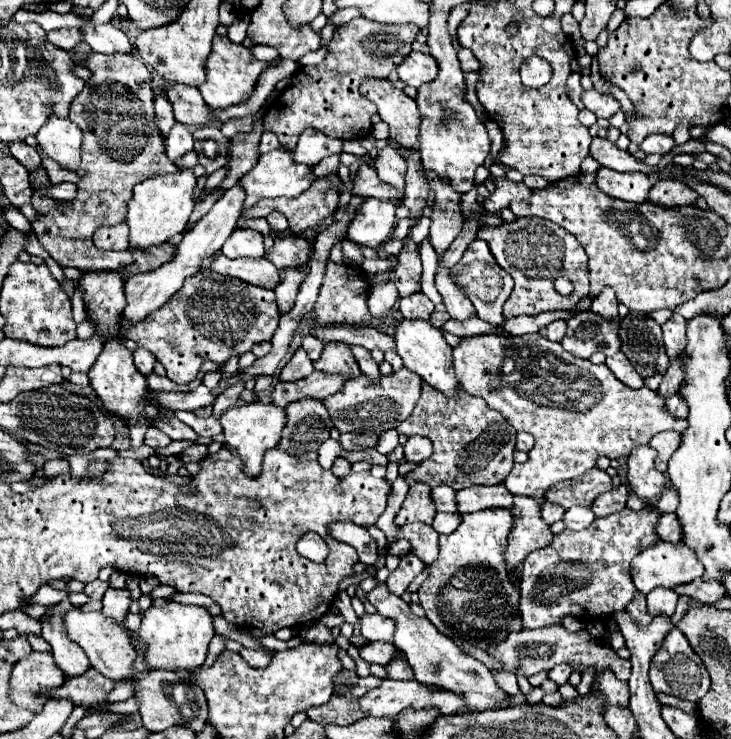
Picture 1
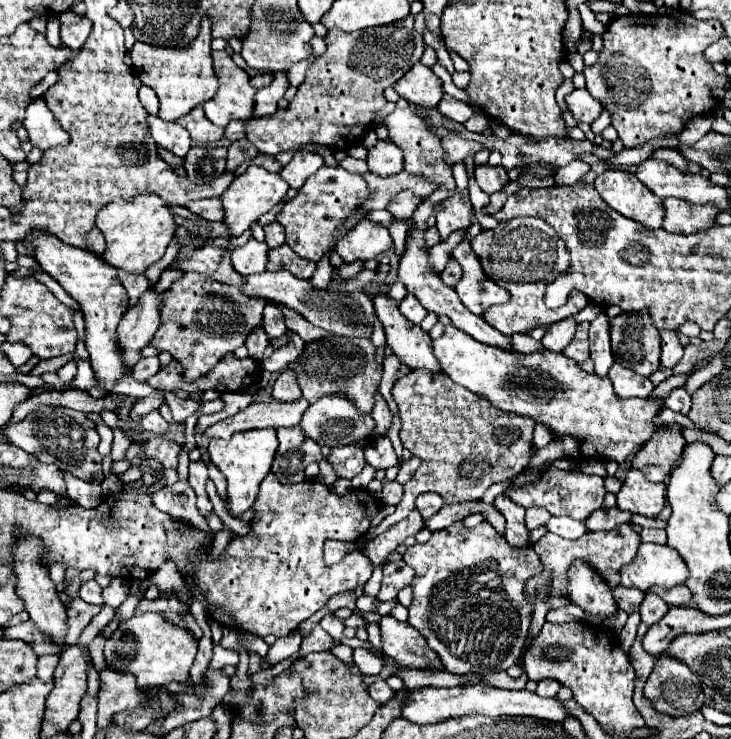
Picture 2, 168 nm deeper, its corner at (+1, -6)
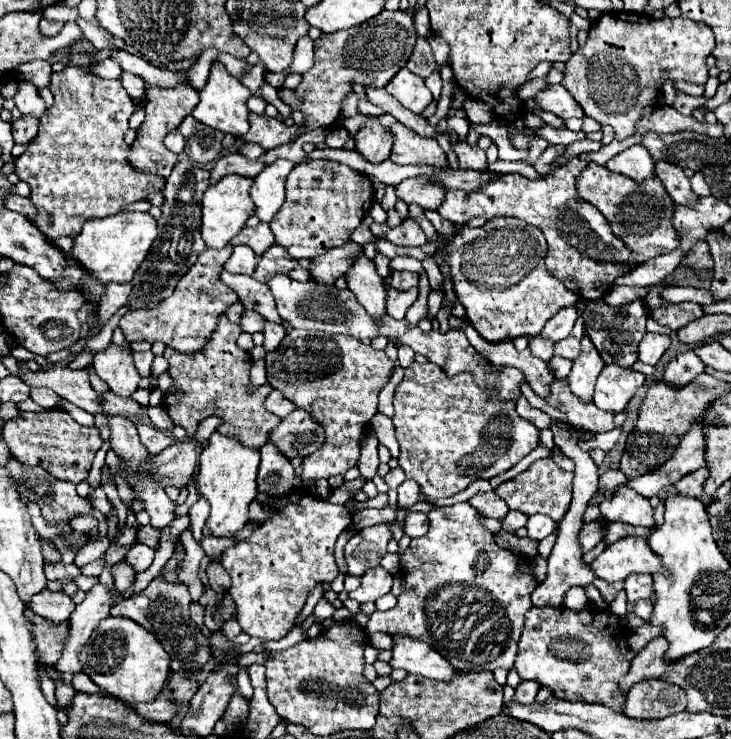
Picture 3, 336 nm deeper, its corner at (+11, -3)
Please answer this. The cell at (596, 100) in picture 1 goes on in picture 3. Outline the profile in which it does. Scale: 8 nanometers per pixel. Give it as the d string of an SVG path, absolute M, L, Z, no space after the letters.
M547 85L533 99L537 101L537 105L543 111L551 111L561 119L571 119L571 117L583 117L585 115L581 111L581 107L577 107L577 101L561 85Z

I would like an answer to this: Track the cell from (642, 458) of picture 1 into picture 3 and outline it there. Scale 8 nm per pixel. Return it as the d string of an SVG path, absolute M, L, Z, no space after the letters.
M625 485L617 489L611 501L601 503L599 509L607 521L623 521L633 527L647 527L649 531L655 529L653 507L649 501Z

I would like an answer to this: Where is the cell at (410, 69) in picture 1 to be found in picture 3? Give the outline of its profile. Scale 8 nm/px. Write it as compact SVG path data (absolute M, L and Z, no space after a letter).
M401 69L385 87L399 103L403 103L405 109L413 113L423 113L423 109L433 101L431 91L425 87L425 81L417 75L413 75L409 69Z

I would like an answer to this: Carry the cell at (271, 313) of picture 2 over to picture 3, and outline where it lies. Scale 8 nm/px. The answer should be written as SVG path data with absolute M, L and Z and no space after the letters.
M243 311L241 321L239 321L241 331L245 331L245 333L255 333L255 331L261 331L263 325L265 325L265 319L261 319L261 315L257 315L257 313L253 313L253 311Z

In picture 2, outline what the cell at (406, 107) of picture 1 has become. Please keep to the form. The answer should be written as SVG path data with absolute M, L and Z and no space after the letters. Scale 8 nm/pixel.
M395 108L393 114L389 114L383 122L389 130L391 142L395 142L403 150L403 160L405 160L407 172L417 174L417 176L437 184L437 190L455 190L457 188L451 170L447 170L447 166L443 166L443 162L439 162L439 158L443 158L443 154L439 154L439 138L435 138L427 130L427 124L415 112L411 112L411 108Z

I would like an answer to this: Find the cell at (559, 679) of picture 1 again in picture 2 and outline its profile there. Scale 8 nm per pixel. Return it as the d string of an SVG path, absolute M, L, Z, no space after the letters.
M541 680L537 686L537 694L545 698L555 698L559 690L561 690L561 684L557 680Z

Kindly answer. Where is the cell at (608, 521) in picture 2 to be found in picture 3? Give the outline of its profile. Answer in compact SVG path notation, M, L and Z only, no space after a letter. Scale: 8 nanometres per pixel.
M599 521L587 523L587 525L581 529L581 533L579 533L579 545L581 545L583 553L589 553L589 551L599 543L601 531L603 531L603 527L601 527Z

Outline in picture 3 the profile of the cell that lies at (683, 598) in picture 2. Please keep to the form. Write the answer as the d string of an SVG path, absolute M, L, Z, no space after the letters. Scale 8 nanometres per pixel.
M629 575L625 579L625 593L627 593L627 614L632 610L633 603L639 599L653 599L653 579L651 575Z

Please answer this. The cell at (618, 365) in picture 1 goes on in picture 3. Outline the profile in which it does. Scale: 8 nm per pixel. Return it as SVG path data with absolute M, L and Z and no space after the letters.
M605 365L601 375L597 377L593 403L609 413L621 413L627 401L637 393L637 389L645 383L645 375L633 371L631 367Z

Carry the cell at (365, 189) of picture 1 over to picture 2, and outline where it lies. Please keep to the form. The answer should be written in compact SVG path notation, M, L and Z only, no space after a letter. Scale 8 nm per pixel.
M401 190L399 194L395 194L395 196L389 200L387 210L389 210L389 212L391 212L391 216L393 216L393 218L397 218L397 220L411 218L411 216L413 216L413 212L415 212L415 208L419 206L419 202L421 202L421 200L423 200L423 198L415 196L411 190Z

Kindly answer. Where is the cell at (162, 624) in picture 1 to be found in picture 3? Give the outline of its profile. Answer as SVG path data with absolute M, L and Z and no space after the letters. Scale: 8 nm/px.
M111 615L93 629L91 639L79 653L79 661L83 663L83 673L89 675L101 693L123 699L129 705L143 701L151 703L163 691L171 665L169 655L163 651L161 643L157 643L153 633L131 619Z

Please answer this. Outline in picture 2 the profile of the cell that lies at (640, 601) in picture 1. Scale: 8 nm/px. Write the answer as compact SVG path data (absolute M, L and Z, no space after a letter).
M619 588L619 590L613 590L613 598L617 602L617 606L627 612L627 614L633 614L637 612L639 608L639 602L645 598L645 594L641 590L635 590L635 588Z

